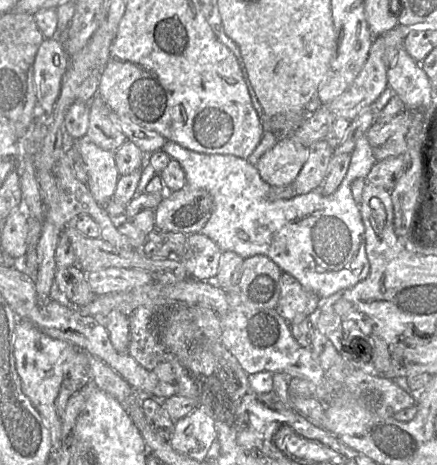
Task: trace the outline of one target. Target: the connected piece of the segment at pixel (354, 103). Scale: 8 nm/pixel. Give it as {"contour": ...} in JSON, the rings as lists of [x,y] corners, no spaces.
{"contour":[[[398,25],[382,36],[375,37],[369,50],[367,60],[358,76],[352,84],[338,97],[326,105],[326,108],[338,118],[345,118],[352,121],[362,109],[370,106],[383,93],[388,86],[387,67],[384,62],[384,55],[387,47],[403,46],[403,42],[410,32],[410,28]]]}

